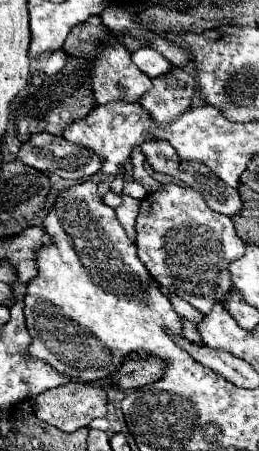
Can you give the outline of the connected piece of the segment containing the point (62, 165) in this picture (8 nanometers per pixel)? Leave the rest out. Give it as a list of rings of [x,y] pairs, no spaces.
[[[39,133],[27,141],[17,159],[43,173],[57,173],[63,179],[85,179],[101,169],[97,155],[91,155],[87,147],[77,147],[49,133]]]

